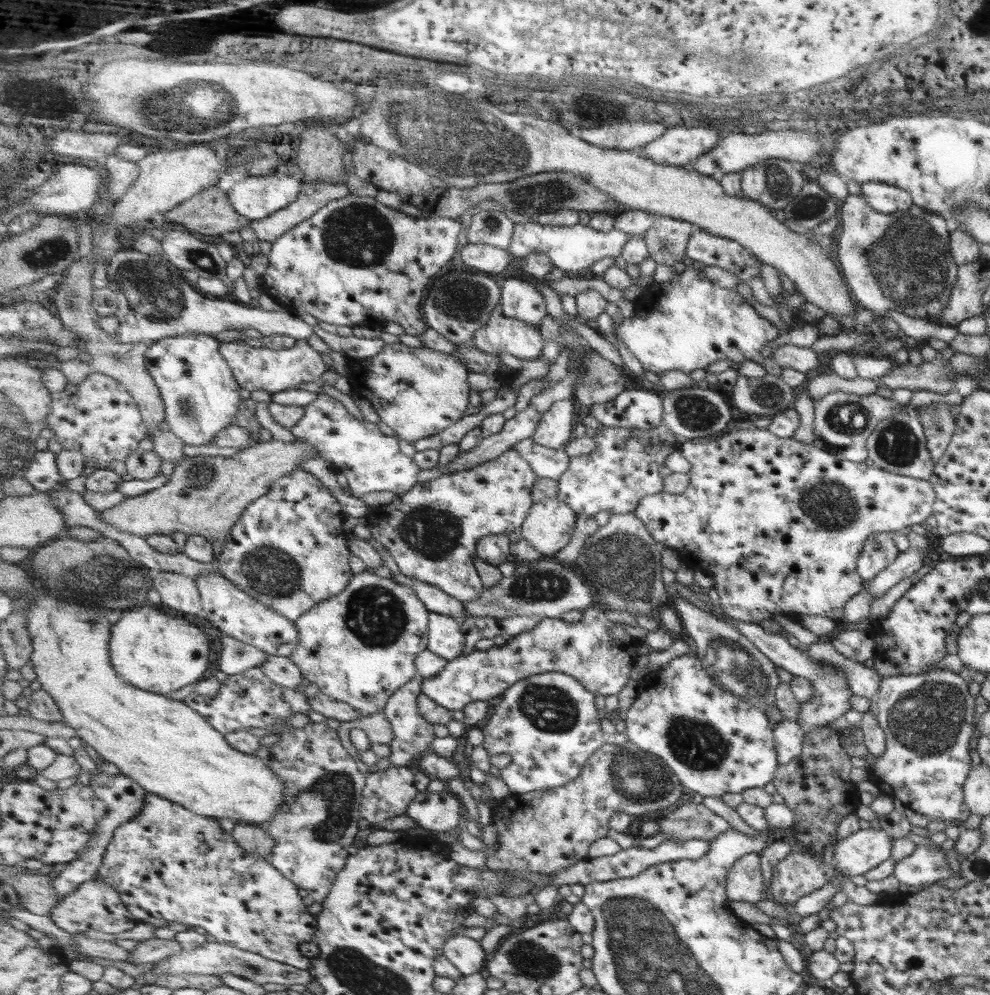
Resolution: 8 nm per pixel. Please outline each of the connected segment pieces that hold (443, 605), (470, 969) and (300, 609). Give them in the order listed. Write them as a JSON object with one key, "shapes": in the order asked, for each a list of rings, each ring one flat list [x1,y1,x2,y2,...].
{"shapes":[[[414,577,413,587,422,598,422,602,428,606,430,612,436,611,442,614,454,616,456,618,466,618,466,606,462,600,448,594,442,588,424,582,418,577]],[[464,935,449,937,442,953,465,975,486,972,487,961,491,957,481,941]],[[298,469,275,480,270,492,248,507,239,523,232,527,232,536,226,539,216,563,236,586,296,622,316,605,342,594,355,577,350,566,350,554,353,552,348,532,344,530,345,519,344,506,332,490,315,474]]]}

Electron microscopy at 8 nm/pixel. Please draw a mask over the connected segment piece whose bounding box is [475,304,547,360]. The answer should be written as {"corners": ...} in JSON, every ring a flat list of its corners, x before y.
{"corners":[[502,304,495,309,490,323,476,333,475,343,496,355,507,351,528,360,543,356,547,345,540,325,508,317]]}

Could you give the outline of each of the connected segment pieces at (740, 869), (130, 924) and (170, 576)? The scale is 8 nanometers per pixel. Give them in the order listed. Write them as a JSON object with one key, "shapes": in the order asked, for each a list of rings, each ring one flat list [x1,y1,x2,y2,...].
{"shapes":[[[750,853,741,857,732,866,727,878,727,895,735,901,746,901,756,904,769,899,769,892,764,891,764,878,760,869,759,854]],[[94,878,90,882,86,882,80,886,75,893,66,896,60,901,60,905,54,909,53,920,68,932,78,933,88,932,91,928,94,930,103,930,110,934,120,934,126,930,136,928,140,920,134,912,128,910,128,906,124,904,122,894,105,882,102,878]],[[176,571,156,573,156,590,163,596,165,605,189,615,208,619,204,610,203,594,196,579]]]}

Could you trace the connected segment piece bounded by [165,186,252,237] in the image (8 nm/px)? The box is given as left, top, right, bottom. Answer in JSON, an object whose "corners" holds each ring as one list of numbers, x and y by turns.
{"corners":[[210,186,182,205,165,214,166,222,176,222,201,237,242,232,251,227,252,219,240,214,231,203,229,193]]}

